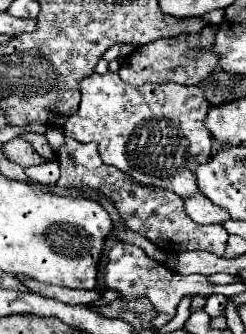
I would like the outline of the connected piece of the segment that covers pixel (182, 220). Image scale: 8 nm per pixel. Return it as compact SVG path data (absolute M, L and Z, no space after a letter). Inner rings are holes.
M67 138L65 144L55 154L57 154L59 166L61 166L61 176L57 180L57 186L61 186L61 188L89 186L89 188L101 190L115 202L115 208L123 216L127 228L145 236L161 250L165 250L169 254L177 254L177 252L185 252L185 250L207 250L217 256L223 256L229 234L221 224L211 224L211 226L195 224L185 214L183 200L179 196L175 196L171 190L141 186L135 180L131 180L125 172L117 170L115 166L105 166L99 160L95 142L79 144L79 142L73 142L71 138Z

